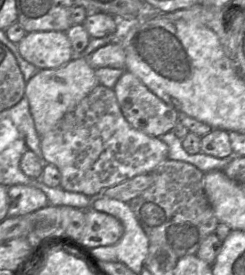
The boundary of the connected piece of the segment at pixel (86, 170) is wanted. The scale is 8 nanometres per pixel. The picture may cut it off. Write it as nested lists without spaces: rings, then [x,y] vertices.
[[[100,84],[40,138],[40,148],[44,163],[54,165],[60,171],[60,187],[90,198],[96,198],[107,188],[137,175],[151,173],[168,159],[168,146],[159,137],[150,136],[132,127],[118,105],[114,90]]]

